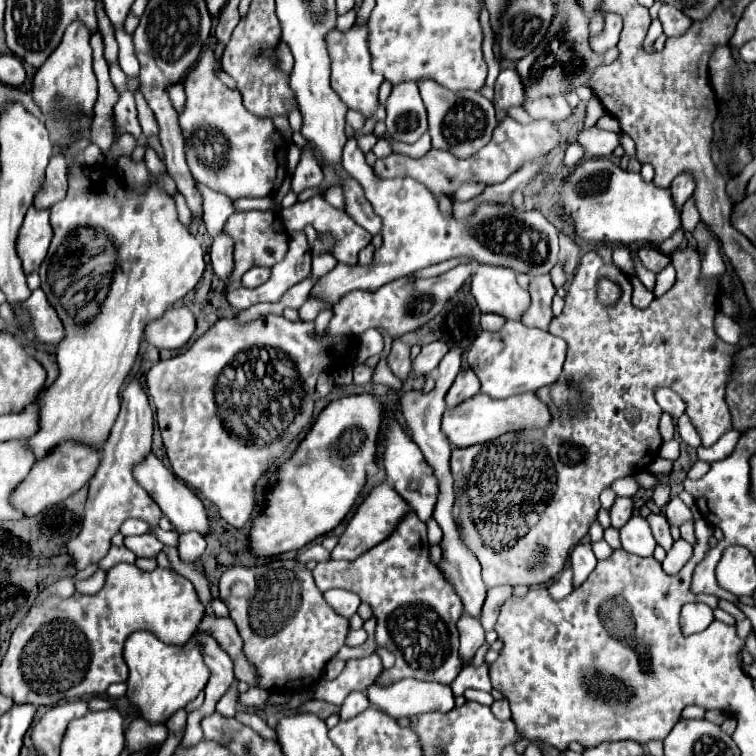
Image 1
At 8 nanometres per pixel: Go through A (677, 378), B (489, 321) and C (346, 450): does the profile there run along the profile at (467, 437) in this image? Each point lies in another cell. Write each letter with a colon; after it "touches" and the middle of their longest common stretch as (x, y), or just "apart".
A: touches (517, 431)
B: apart
C: apart

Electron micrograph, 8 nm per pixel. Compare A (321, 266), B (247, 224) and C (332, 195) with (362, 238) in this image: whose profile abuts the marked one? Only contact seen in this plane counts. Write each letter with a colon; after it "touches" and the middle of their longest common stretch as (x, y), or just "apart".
A: touches (334, 257)
B: touches (282, 223)
C: touches (331, 203)

